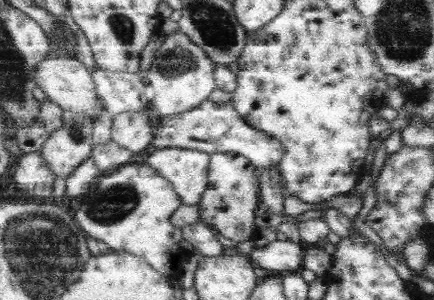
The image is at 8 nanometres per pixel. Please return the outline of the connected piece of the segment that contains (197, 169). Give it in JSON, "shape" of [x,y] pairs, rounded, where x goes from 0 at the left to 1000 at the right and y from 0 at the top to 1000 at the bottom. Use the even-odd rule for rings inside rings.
{"shape":[[[369,493],[336,543],[399,613],[426,683],[459,683],[486,623],[488,513],[475,503]]]}

